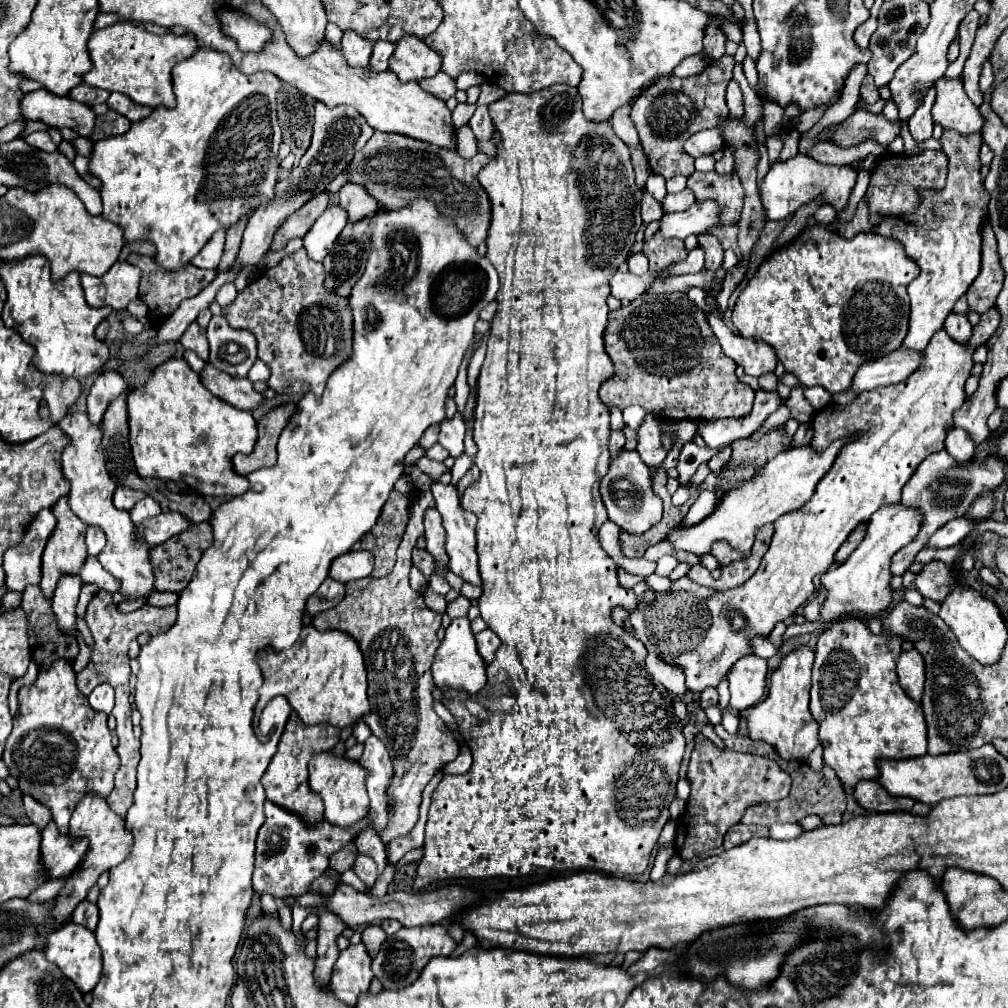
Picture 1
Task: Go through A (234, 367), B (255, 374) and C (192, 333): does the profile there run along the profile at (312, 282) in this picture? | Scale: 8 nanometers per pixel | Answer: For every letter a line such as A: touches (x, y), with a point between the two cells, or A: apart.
A: touches (242, 329)
B: touches (267, 367)
C: apart

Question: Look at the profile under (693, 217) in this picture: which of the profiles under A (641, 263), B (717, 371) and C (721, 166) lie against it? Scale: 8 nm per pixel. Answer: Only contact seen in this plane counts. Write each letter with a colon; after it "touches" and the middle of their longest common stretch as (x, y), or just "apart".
A: apart
B: apart
C: apart

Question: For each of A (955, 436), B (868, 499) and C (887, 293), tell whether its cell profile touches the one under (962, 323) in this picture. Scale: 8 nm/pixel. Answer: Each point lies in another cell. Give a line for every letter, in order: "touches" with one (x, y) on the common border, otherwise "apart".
A: apart
B: touches (957, 341)
C: apart

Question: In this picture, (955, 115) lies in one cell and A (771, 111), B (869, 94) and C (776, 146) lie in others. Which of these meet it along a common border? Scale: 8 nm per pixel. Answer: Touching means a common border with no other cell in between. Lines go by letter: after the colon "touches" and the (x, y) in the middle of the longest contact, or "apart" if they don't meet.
A: apart
B: apart
C: apart

